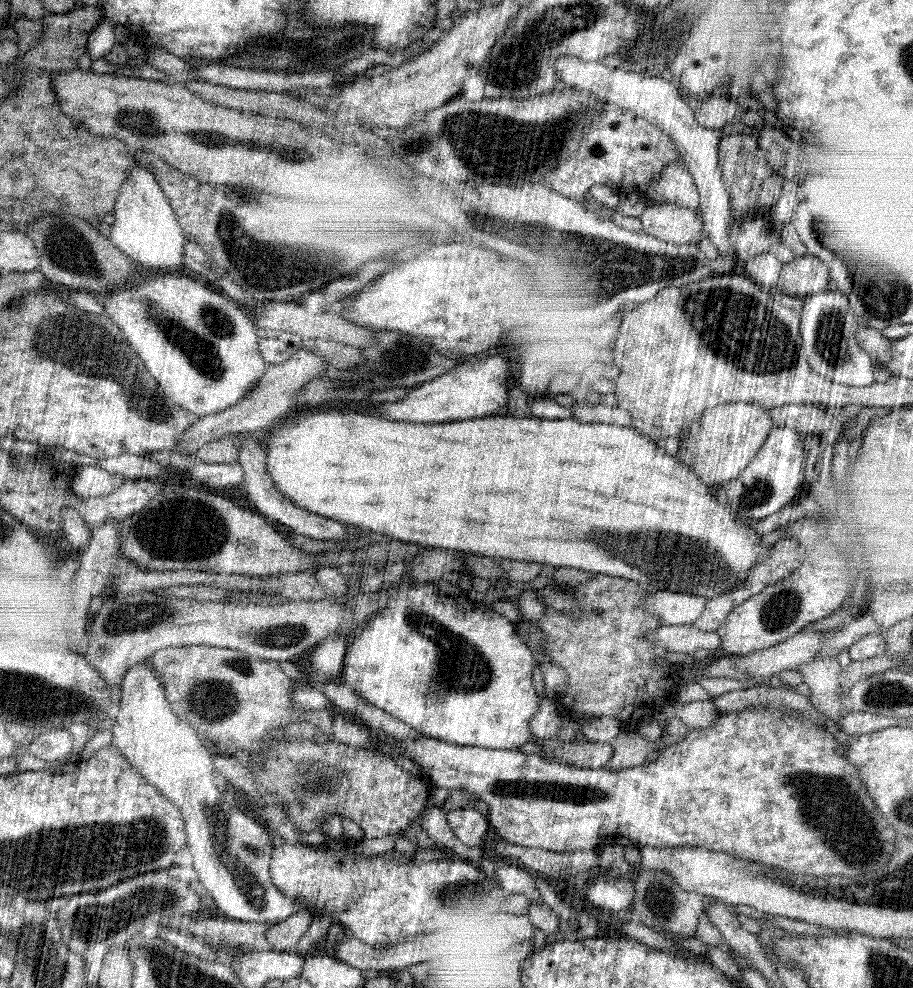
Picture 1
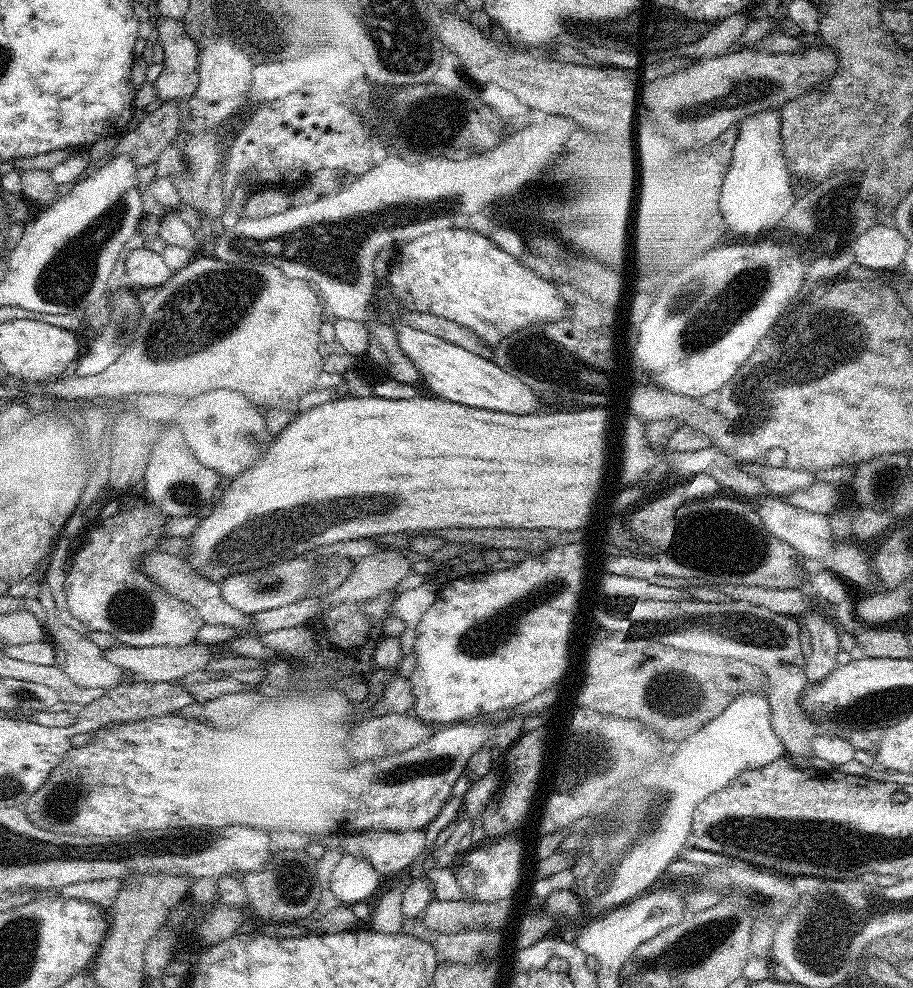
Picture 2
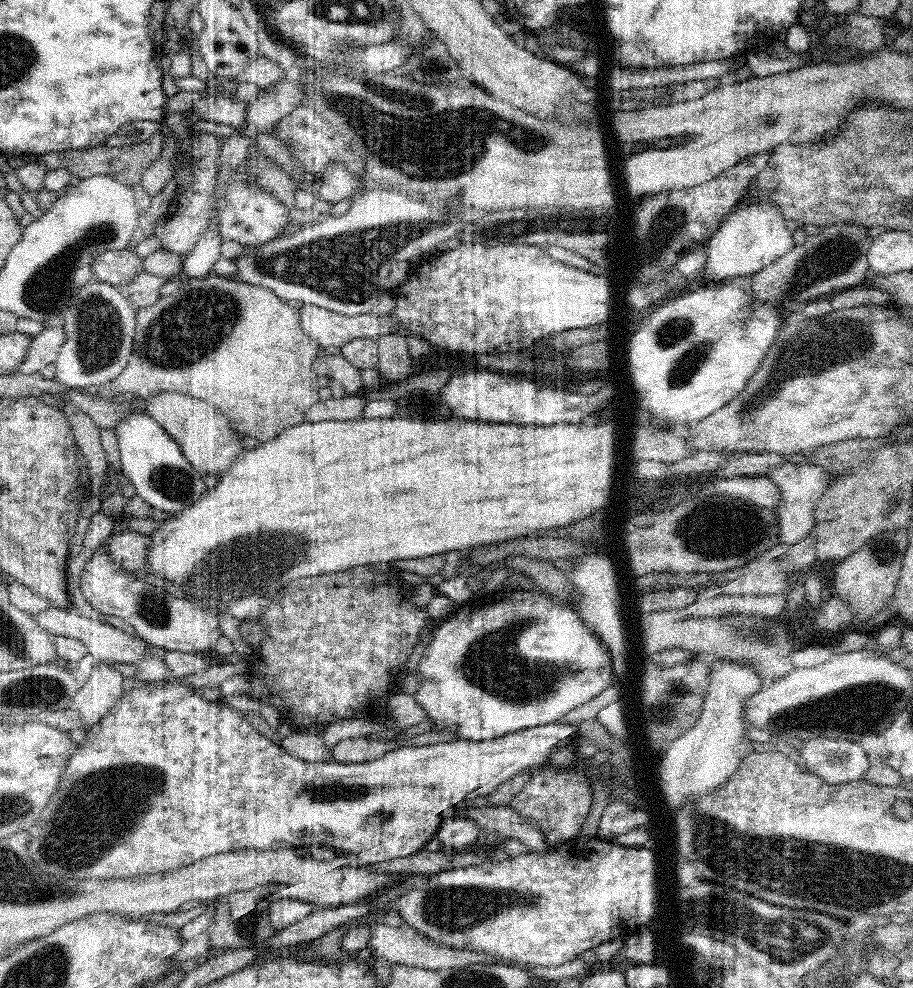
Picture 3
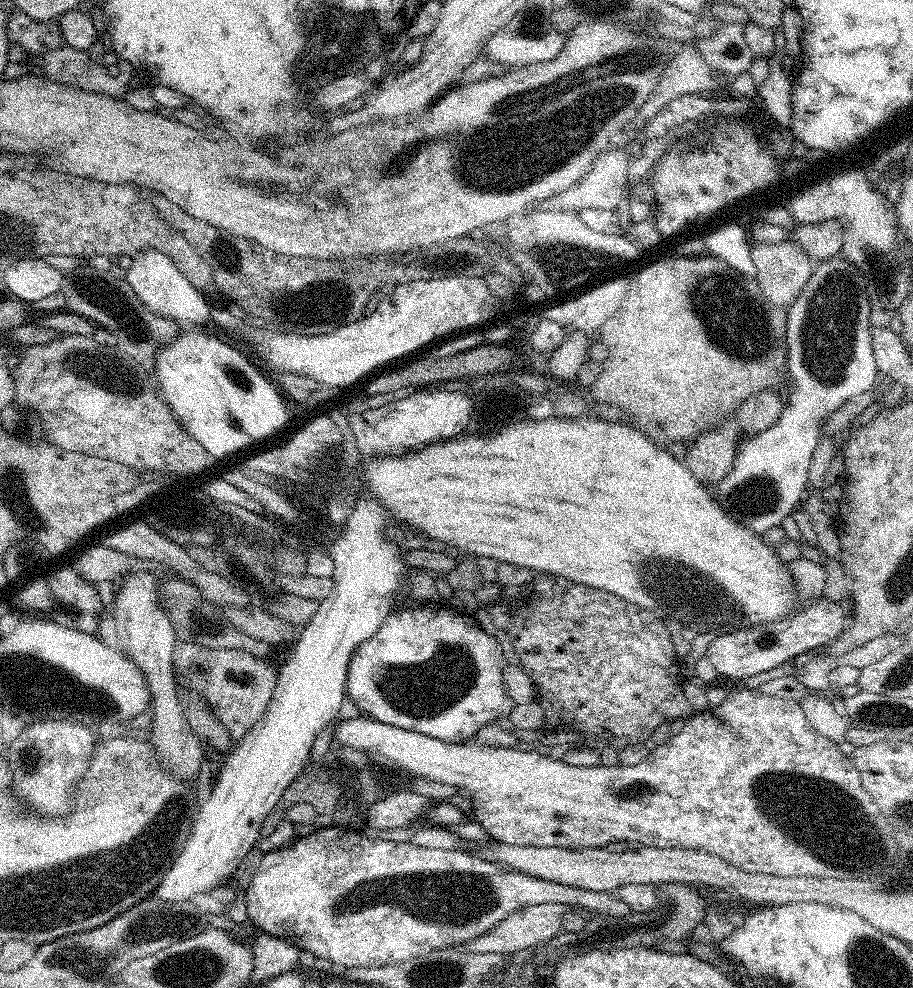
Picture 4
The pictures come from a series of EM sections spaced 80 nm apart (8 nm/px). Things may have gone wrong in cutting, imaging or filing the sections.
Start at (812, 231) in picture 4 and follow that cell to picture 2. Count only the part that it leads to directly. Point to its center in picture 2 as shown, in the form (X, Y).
(145, 268)

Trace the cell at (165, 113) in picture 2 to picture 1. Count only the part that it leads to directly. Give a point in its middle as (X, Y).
(793, 160)

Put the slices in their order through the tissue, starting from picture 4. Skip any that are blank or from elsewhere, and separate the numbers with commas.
4, 3, 1, 2

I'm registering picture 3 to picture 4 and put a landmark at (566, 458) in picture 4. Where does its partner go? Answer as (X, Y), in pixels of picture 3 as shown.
(352, 462)

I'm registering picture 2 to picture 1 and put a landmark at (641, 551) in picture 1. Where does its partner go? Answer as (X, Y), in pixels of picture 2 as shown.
(297, 530)

